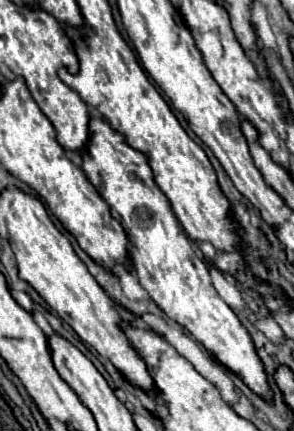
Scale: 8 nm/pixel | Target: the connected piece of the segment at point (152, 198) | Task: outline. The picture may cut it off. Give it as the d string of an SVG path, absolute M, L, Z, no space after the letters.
M92 117L90 133L90 145L82 153L82 169L102 199L110 205L112 217L122 223L130 237L130 257L140 285L150 293L166 317L182 325L210 355L236 373L256 395L264 401L272 401L272 389L250 333L240 323L238 315L216 293L206 263L186 233L182 233L166 195L154 183L146 157L130 149L124 143L124 137L114 133L102 117Z

